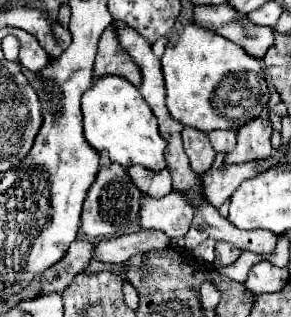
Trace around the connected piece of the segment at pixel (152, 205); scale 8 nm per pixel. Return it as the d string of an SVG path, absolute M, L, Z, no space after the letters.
M170 192L164 198L142 198L140 224L142 228L158 228L168 234L170 240L186 236L190 222L194 218L194 206L188 204L186 196L180 192Z

